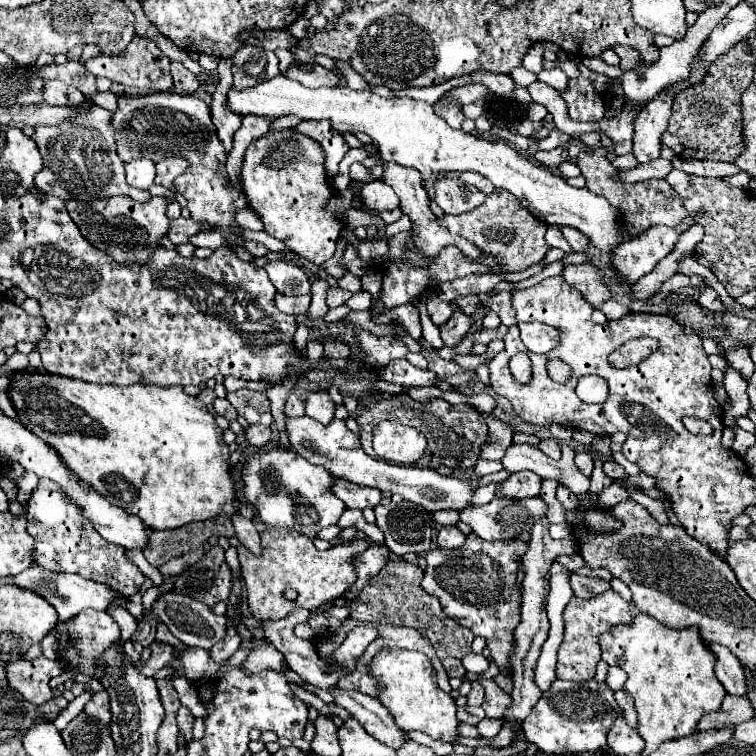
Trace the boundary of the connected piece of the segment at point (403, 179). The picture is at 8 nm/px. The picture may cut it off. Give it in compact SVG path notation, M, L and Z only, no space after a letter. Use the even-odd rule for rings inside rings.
M383 163L383 181L385 181L389 187L393 187L393 191L399 195L399 199L401 199L401 209L403 209L403 213L409 215L409 219L411 219L411 223L413 223L413 229L417 231L417 235L415 235L413 239L415 239L415 245L417 245L419 249L423 249L427 255L435 255L439 249L443 249L443 247L447 247L447 245L457 245L457 247L463 251L463 255L467 255L469 259L473 259L473 261L483 261L485 265L497 267L497 263L495 263L493 257L483 257L475 245L471 245L471 243L465 241L463 237L457 237L457 235L449 233L445 227L441 227L441 225L437 223L435 215L433 215L431 209L429 209L427 191L421 187L421 177L419 177L419 173L415 173L415 169L405 167L405 165L395 165L395 163L391 163L391 165Z

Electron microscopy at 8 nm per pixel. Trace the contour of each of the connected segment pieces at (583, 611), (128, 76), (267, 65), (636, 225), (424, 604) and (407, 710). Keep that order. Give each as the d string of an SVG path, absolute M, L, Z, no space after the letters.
M613 589L607 593L595 595L591 599L571 597L563 611L565 619L565 639L559 647L557 655L557 679L569 679L569 681L591 681L597 671L597 663L601 661L601 649L599 649L599 633L607 633L607 629L613 629L615 625L629 625L633 615L629 609L629 603L625 603Z
M135 35L127 49L119 55L107 55L101 53L97 57L91 57L85 61L85 67L95 75L95 77L107 77L113 83L121 83L127 87L139 87L145 91L161 91L161 89L171 89L171 73L169 73L169 57L161 53L161 49L155 45L153 39Z
M241 47L233 61L233 87L235 89L247 89L259 85L259 81L267 81L275 75L279 75L279 61L275 53L265 51L263 47Z
M603 145L591 147L589 151L581 149L577 155L577 165L581 169L581 175L587 179L587 189L605 197L615 209L623 213L623 225L627 225L627 237L623 241L629 241L631 237L637 237L639 233L647 231L653 225L679 225L683 217L687 217L687 211L681 205L679 195L667 185L667 181L661 179L649 179L639 183L625 183L619 179L619 171L609 163L607 149Z
M387 561L387 565L375 575L369 585L361 591L357 599L351 601L351 619L365 623L391 623L391 625L405 625L417 629L423 637L431 641L431 645L437 651L437 657L441 659L443 667L447 669L449 677L459 677L465 679L465 667L461 665L461 657L471 651L471 643L475 635L455 623L451 617L447 617L435 597L423 591L421 587L423 581L423 569L417 563L407 563L407 561Z
M383 649L379 651L371 665L369 665L369 675L375 677L375 681L379 683L379 693L377 699L387 705L387 709L391 709L391 715L395 717L395 723L399 725L399 729L415 729L415 731L423 731L433 739L445 741L445 743L453 743L457 733L457 717L455 717L455 699L441 691L437 681L435 681L435 673L433 673L433 665L431 661L427 661L427 657L423 657L423 653L419 651L409 651L409 649Z

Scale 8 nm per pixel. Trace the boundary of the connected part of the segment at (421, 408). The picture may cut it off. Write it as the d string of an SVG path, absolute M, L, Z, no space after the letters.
M391 395L387 399L375 399L375 403L361 409L361 413L357 415L359 439L361 439L363 449L373 449L371 447L371 439L373 439L371 429L383 419L393 419L393 421L411 425L427 437L427 449L415 465L429 467L429 469L437 469L441 465L449 465L453 469L475 467L479 453L481 453L481 447L487 439L487 423L481 417L481 413L469 403L453 407L451 403L447 403L445 399L439 399L439 397L433 397L425 403L419 403L419 401L411 399L409 395Z

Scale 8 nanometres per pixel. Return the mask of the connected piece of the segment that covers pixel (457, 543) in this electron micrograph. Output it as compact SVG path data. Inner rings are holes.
M441 527L437 533L437 545L445 549L459 549L465 543L465 535L457 527Z

